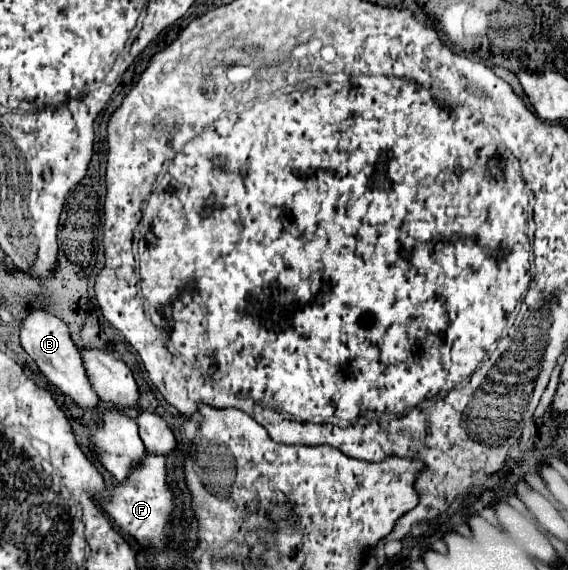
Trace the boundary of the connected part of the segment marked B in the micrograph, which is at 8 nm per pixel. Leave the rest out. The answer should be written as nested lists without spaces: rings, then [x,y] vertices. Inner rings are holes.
[[[30,311],[28,317],[22,323],[20,331],[20,343],[24,351],[36,361],[38,369],[44,373],[44,377],[58,387],[64,395],[72,397],[74,403],[86,411],[98,411],[100,407],[100,397],[96,395],[96,389],[92,387],[92,381],[84,369],[84,361],[80,357],[80,351],[70,339],[70,331],[66,323],[46,311]]]

